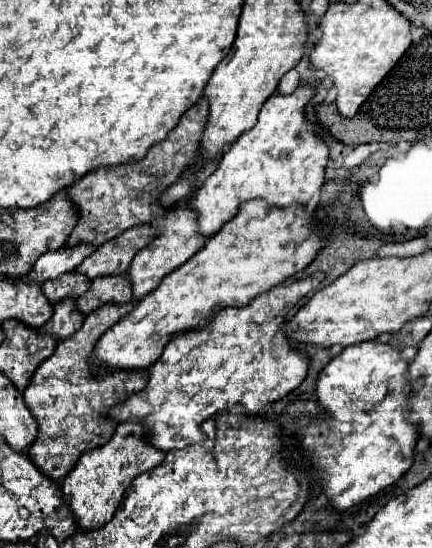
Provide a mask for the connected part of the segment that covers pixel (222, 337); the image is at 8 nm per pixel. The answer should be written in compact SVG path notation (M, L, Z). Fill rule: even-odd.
M317 272L303 280L275 286L259 294L257 298L253 298L247 306L223 308L209 326L179 334L165 346L163 356L149 368L151 376L147 386L139 390L137 394L131 394L125 402L111 408L109 416L117 422L123 422L123 420L145 422L145 426L149 426L149 432L151 432L149 442L155 448L169 452L173 448L185 448L193 442L199 442L201 424L209 420L213 414L221 412L223 408L233 408L235 404L241 404L247 408L249 414L257 414L263 406L287 396L305 380L309 370L309 358L303 350L297 350L289 346L289 342L285 342L285 338L281 336L281 324L285 322L287 312L301 298L305 298L313 288L317 288L317 284L323 282L323 278L325 274Z

